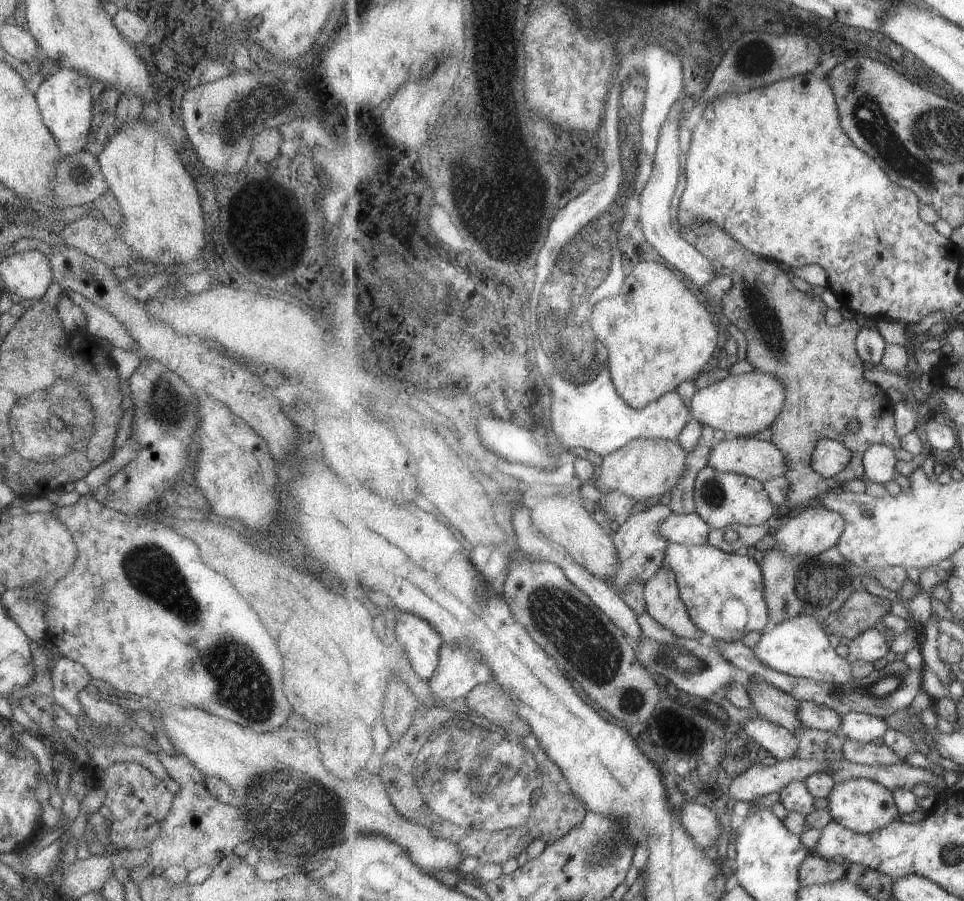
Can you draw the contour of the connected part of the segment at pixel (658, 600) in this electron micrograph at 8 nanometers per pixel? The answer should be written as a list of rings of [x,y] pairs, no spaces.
[[[662,566],[655,578],[646,583],[648,613],[657,622],[673,630],[678,637],[700,640],[703,631],[695,626],[690,611],[683,602],[675,572]]]

